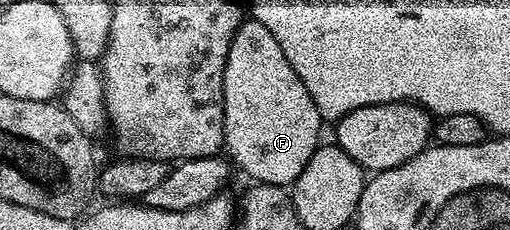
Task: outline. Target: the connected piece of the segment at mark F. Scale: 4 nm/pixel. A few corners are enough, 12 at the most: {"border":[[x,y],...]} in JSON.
{"border":[[241,21],[224,66],[224,148],[293,185],[324,117],[268,26]]}

